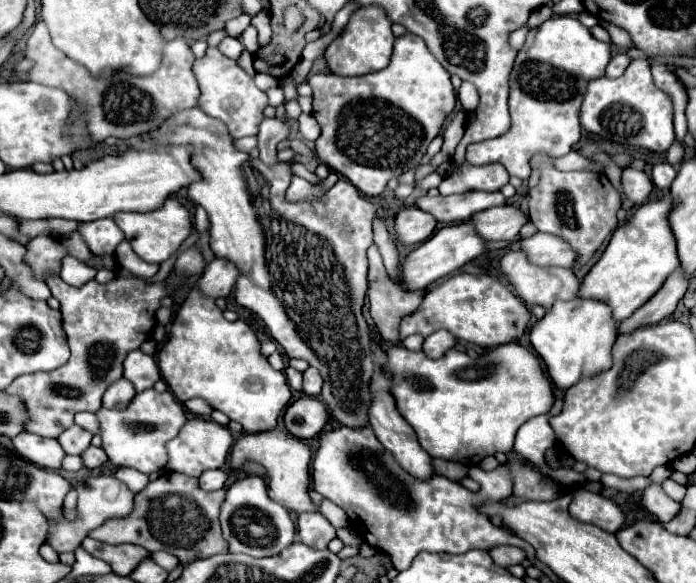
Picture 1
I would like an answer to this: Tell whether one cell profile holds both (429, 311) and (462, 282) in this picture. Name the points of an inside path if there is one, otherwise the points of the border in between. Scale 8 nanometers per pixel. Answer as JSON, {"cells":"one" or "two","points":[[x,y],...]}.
{"cells":"one","points":[[430,309]]}

